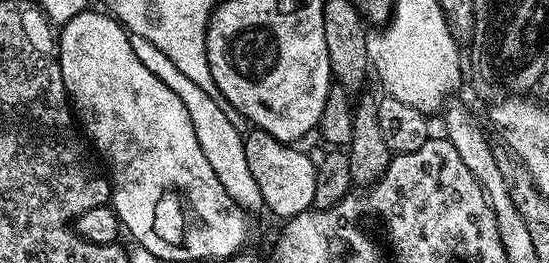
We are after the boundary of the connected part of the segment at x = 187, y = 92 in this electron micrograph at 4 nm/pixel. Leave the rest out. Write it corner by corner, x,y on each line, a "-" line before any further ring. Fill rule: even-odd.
131,36
131,45
133,54
141,58
145,70
149,70
149,74
157,74
157,78
161,78
161,82
165,82
165,86
169,86
169,90
173,90
177,98
181,98
193,122
197,142
201,144
201,150
205,150
205,158
209,158
209,166
213,166
213,174
221,178
221,186
225,186
229,198
233,198
233,202
237,202
245,210
262,209
261,189
257,187
253,173
249,170
249,162
245,162
244,133
237,131
233,122
229,122
223,104
219,100
209,98
209,94
205,94
205,90
201,90
197,82
189,82
189,78
185,78
185,74
181,74
181,70
177,70
177,66
173,66
173,62
169,62
169,58
165,58
165,54
161,54
161,50
153,46
153,42
140,36

